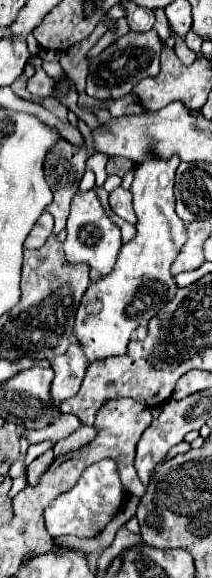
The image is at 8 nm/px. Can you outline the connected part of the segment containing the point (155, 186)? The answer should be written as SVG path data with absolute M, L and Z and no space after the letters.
M171 157L167 161L163 159L147 159L145 163L141 163L135 169L135 179L131 185L131 195L133 195L133 209L137 215L137 225L135 225L135 237L127 243L123 243L121 251L119 251L119 259L113 267L111 273L97 277L95 281L89 283L89 289L85 293L85 299L101 299L103 301L103 309L99 315L95 317L87 317L85 315L85 307L81 305L75 313L75 327L73 327L73 335L79 341L79 345L85 349L85 359L87 365L93 361L103 361L107 357L115 357L115 355L125 355L127 353L127 343L129 343L129 335L139 327L139 321L143 317L153 317L177 291L177 285L173 281L173 275L169 271L171 263L175 261L179 249L183 247L183 243L187 241L187 231L185 231L185 223L177 217L175 213L175 195L173 195L173 185L175 185L175 171L179 167L179 159Z

